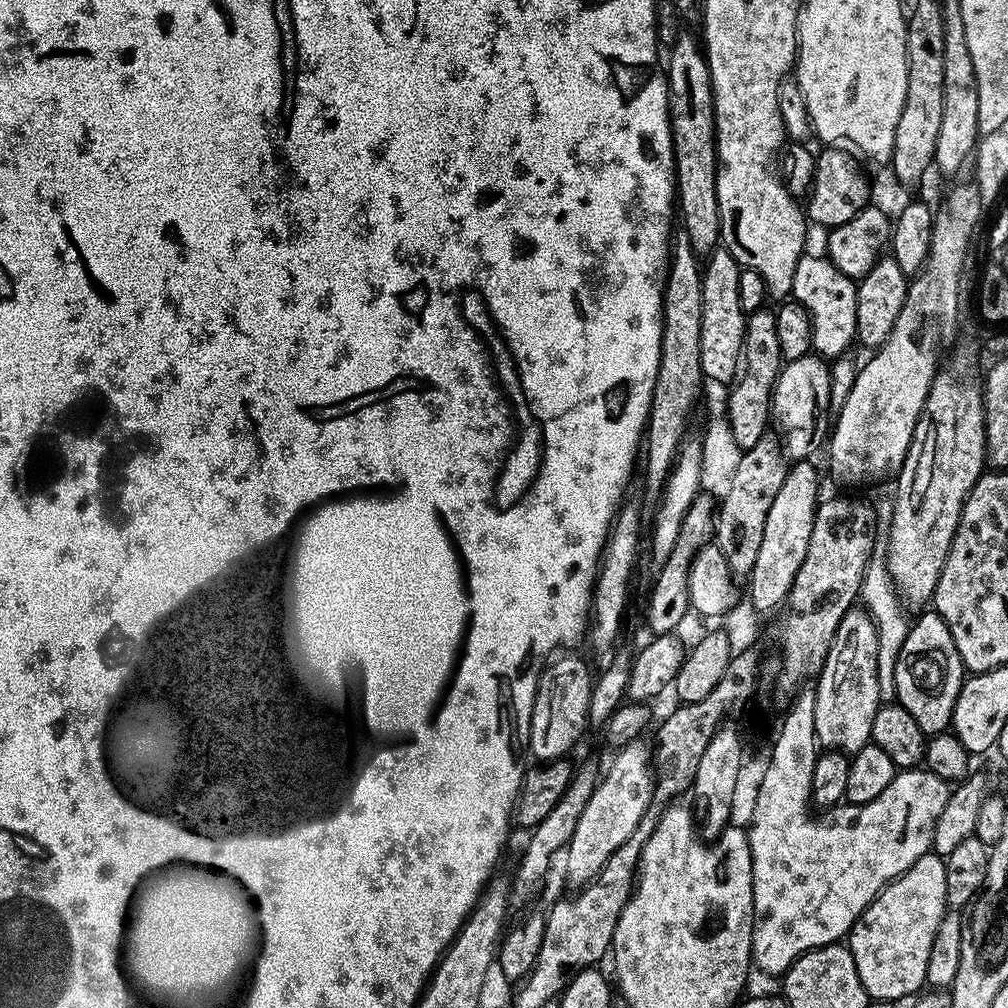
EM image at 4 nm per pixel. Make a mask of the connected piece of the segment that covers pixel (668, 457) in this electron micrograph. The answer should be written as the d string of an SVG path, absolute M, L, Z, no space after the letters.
M683 230L675 233L670 244L670 259L666 265L666 275L662 280L664 290L664 325L660 338L660 361L658 362L656 381L652 391L652 405L648 415L646 429L646 452L648 461L644 464L644 496L653 502L659 501L664 485L668 480L668 473L676 460L676 453L685 439L684 431L688 428L688 415L696 404L696 398L701 395L701 385L704 383L702 366L699 364L699 339L702 331L702 286L701 265L696 265L698 254L690 246L688 236Z

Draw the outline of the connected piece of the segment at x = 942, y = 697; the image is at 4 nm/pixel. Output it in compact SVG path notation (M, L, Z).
M935 610L922 613L909 627L896 659L896 700L911 714L914 722L918 722L924 733L942 732L951 725L954 702L965 679L966 669L948 623Z

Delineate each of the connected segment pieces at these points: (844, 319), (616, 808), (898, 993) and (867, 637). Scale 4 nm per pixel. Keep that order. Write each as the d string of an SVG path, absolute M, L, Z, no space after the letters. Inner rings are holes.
M805 254L801 256L798 266L794 270L794 286L790 296L795 303L804 307L810 329L810 348L815 355L821 358L838 357L847 353L849 345L856 340L856 286L857 281L853 277L842 274L842 270L838 270L823 255Z
M637 738L629 740L628 743L619 749L612 760L612 765L607 765L606 771L599 777L599 783L593 790L592 797L586 803L581 816L577 820L577 826L573 834L566 841L568 847L567 863L567 883L584 884L592 879L597 873L600 874L605 869L605 864L613 852L624 843L626 838L634 832L643 812L650 805L654 793L654 768L650 763L650 748L643 744L643 739Z
M930 850L909 868L905 868L903 874L885 884L879 896L874 897L867 910L857 917L856 923L846 937L846 943L854 954L854 966L858 966L858 978L862 978L862 986L873 1001L899 1002L903 996L915 997L925 987L930 948L947 908L944 856L940 854L935 856L935 851Z
M853 606L843 615L819 672L820 678L814 686L816 689L814 724L817 743L826 750L855 755L871 741L874 714L882 703L877 678L877 630L871 616L863 607Z

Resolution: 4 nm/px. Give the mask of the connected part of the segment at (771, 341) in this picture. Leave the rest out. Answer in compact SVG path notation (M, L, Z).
M768 306L756 308L747 313L742 353L742 371L727 389L727 422L734 442L741 450L757 445L770 428L770 407L772 388L782 367L778 350L778 330L776 314Z

